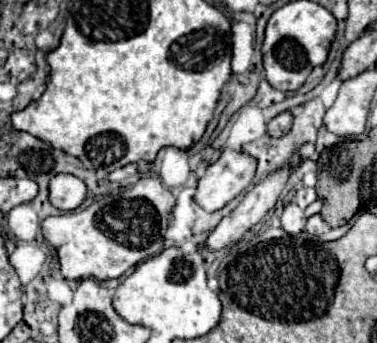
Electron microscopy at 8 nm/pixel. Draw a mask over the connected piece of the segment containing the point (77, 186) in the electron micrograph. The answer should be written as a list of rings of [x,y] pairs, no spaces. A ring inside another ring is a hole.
[[[57,174],[49,182],[49,200],[59,210],[75,210],[87,198],[87,186],[83,180],[71,174]]]

